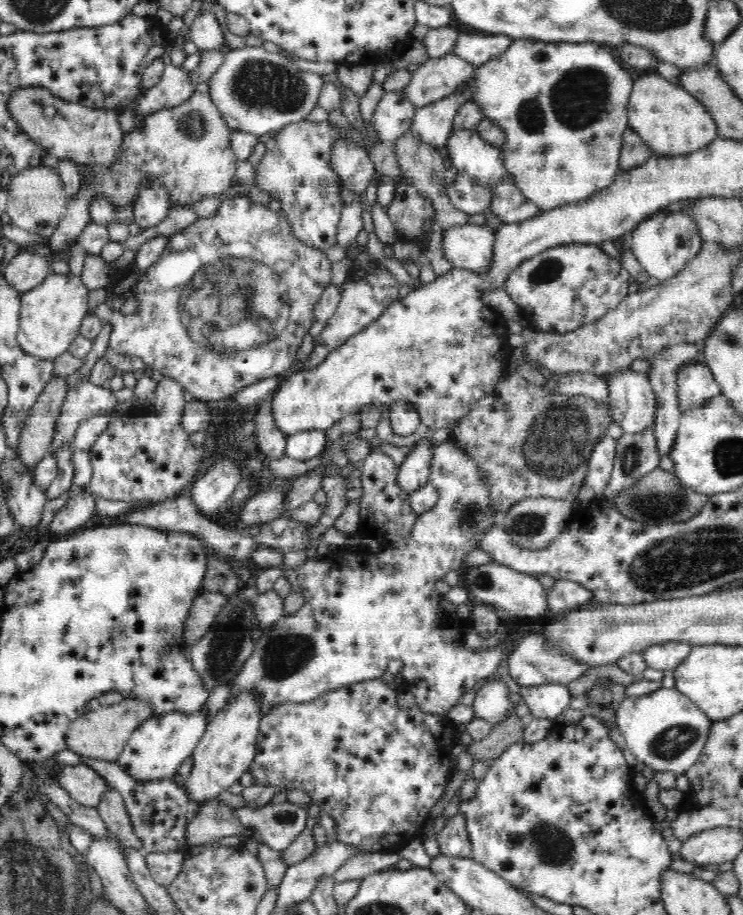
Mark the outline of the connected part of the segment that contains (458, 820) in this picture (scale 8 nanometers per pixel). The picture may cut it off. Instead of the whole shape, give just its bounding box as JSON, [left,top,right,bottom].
[437,815,471,856]

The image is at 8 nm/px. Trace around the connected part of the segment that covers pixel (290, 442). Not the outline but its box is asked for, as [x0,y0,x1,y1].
[285,431,326,460]

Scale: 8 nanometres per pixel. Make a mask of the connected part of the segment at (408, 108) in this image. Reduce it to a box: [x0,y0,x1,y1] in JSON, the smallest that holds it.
[372,94,417,145]

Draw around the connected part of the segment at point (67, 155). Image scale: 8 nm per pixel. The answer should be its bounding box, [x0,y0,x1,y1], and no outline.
[8,87,126,167]

